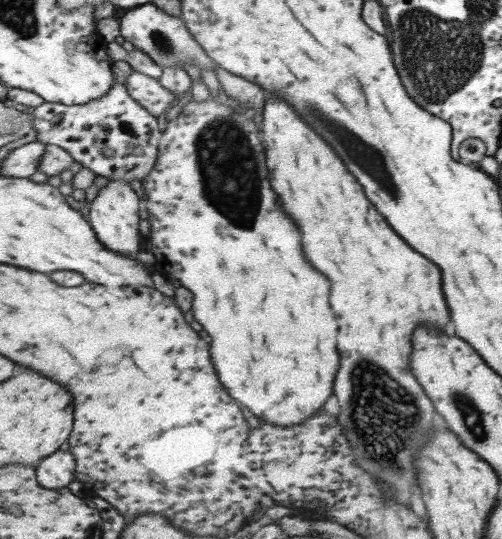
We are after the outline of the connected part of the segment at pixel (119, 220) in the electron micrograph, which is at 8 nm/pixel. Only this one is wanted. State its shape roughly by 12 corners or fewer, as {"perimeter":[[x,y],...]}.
{"perimeter":[[110,179],[89,205],[89,221],[109,249],[141,250],[139,195]]}

